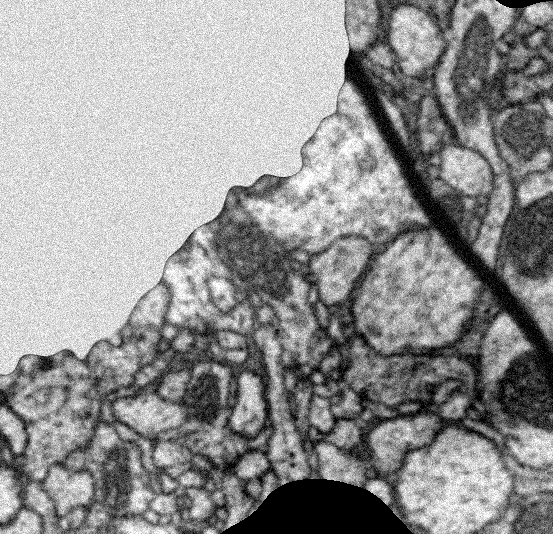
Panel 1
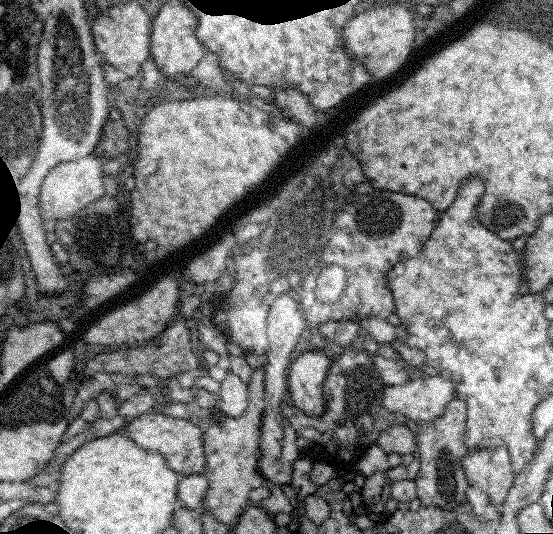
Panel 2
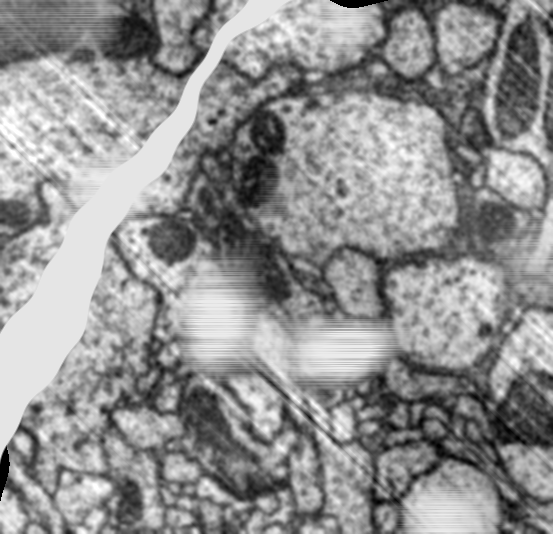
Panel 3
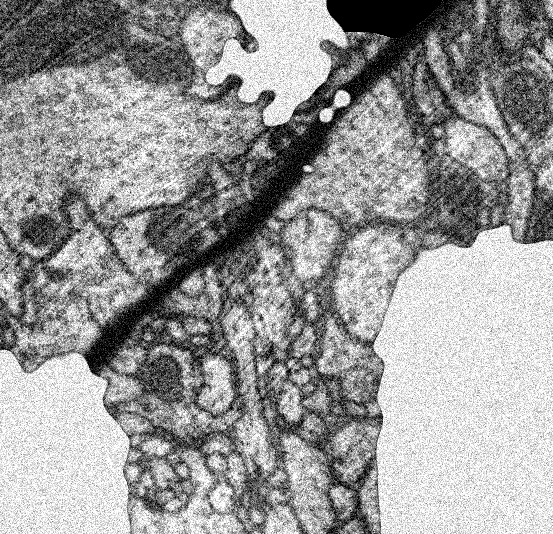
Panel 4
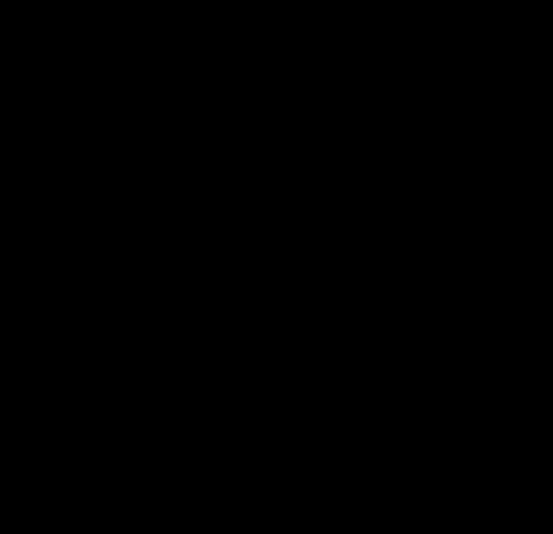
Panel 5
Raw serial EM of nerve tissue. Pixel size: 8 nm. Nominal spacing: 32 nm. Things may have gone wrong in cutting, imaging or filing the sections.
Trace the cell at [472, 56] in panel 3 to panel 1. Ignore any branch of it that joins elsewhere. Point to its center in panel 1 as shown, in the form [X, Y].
[415, 39]

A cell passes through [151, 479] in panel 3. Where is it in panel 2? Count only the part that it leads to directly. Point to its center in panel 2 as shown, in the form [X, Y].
[442, 481]

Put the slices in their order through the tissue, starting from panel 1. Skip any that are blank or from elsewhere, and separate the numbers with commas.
1, 4, 2, 3

